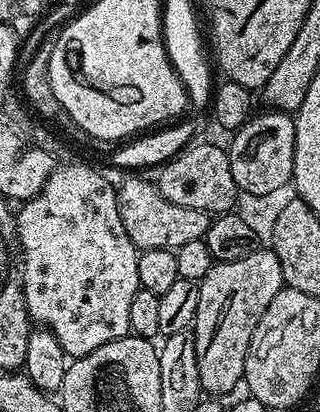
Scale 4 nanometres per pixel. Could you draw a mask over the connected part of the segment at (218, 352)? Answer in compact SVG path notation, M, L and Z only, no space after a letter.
M257 250L234 262L216 262L199 281L198 310L190 329L198 358L198 378L205 393L228 392L244 379L246 354L251 352L250 338L274 294L285 287L282 268L271 250Z

